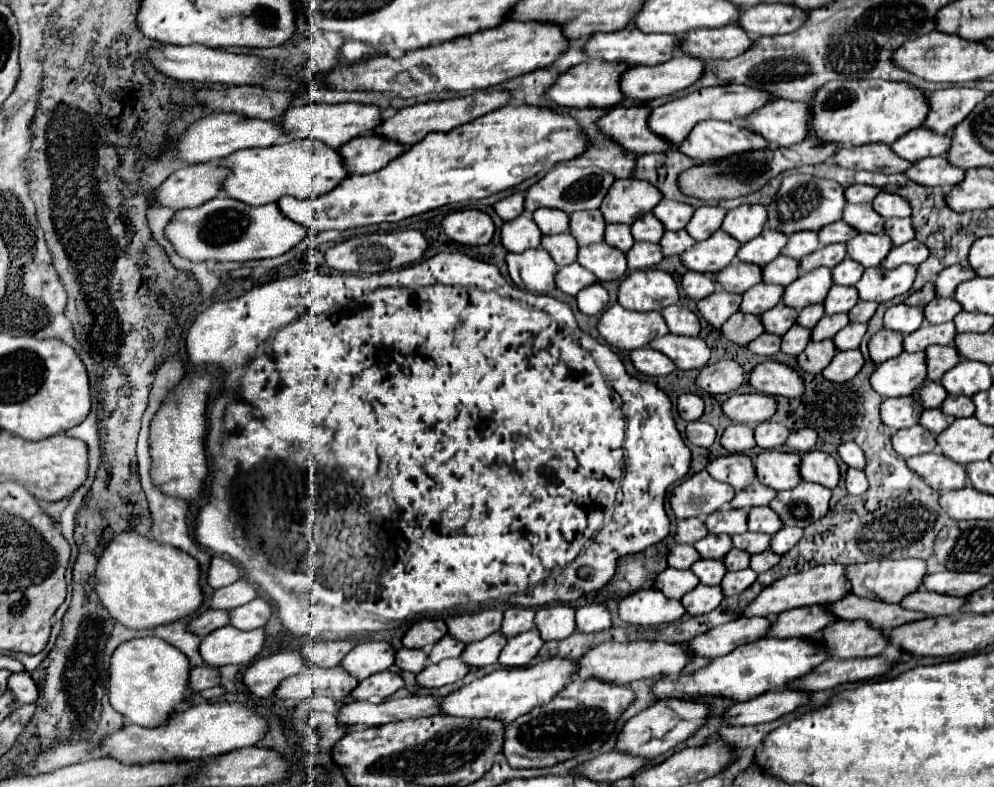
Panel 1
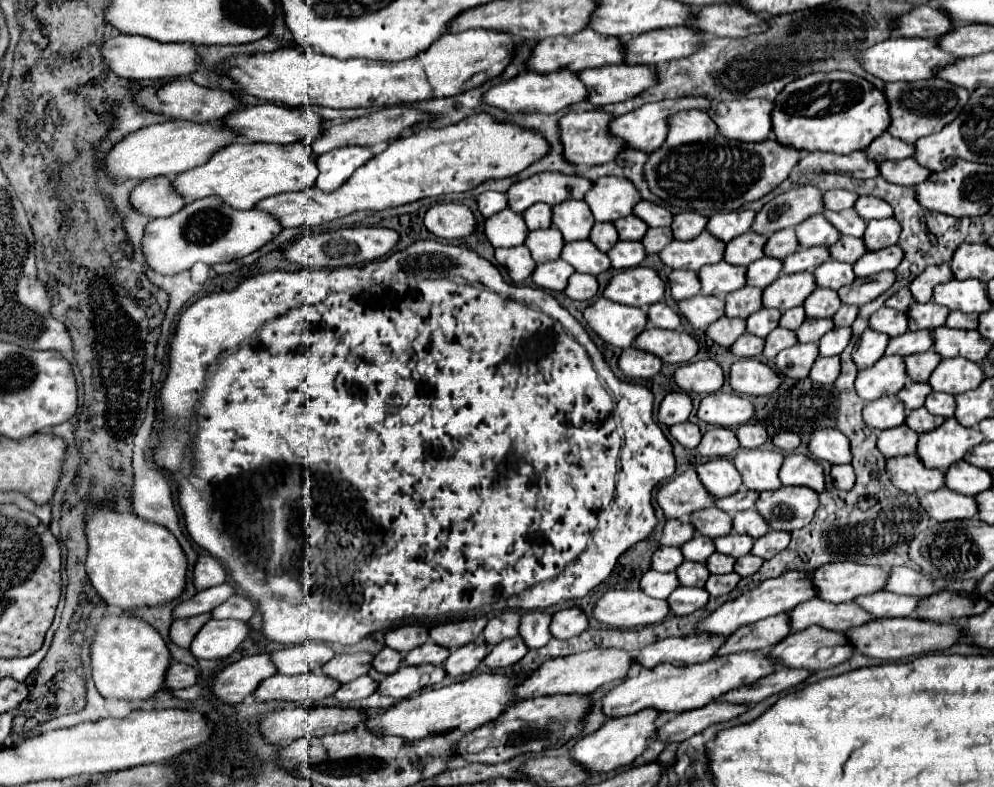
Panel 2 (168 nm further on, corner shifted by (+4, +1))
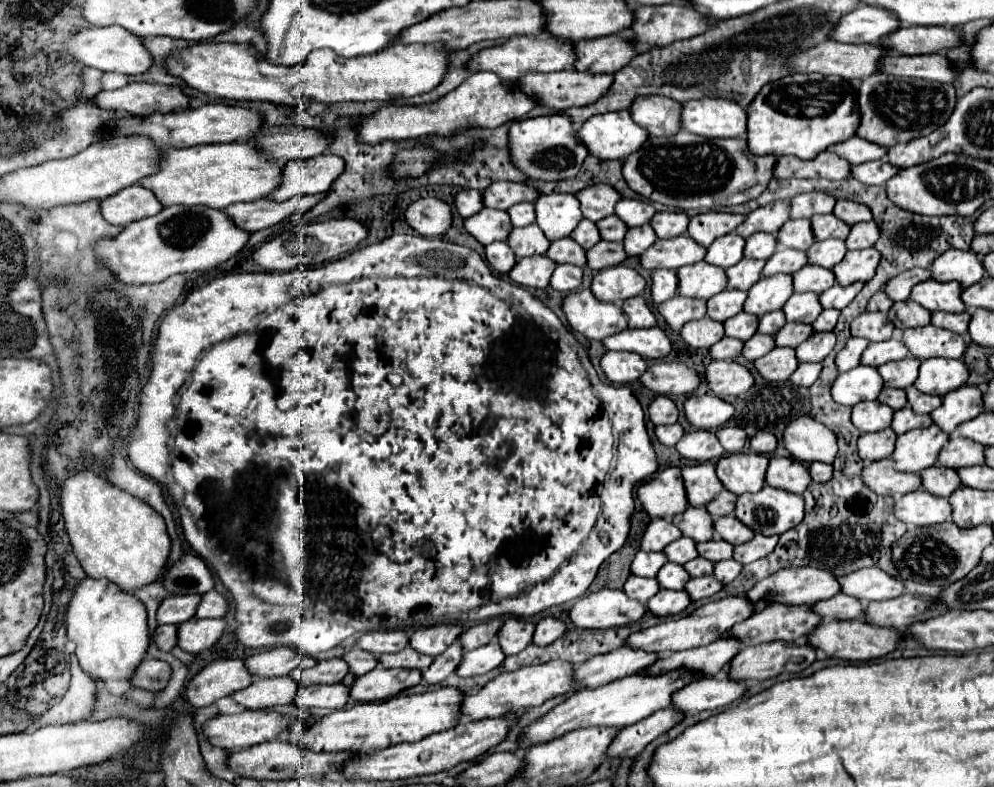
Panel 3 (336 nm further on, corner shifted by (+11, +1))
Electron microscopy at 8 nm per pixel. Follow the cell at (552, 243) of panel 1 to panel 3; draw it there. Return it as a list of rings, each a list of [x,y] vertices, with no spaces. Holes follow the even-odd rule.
[[[532,223],[528,227],[522,227],[522,229],[512,229],[506,241],[508,241],[508,245],[514,253],[516,251],[530,251],[530,253],[516,253],[516,257],[544,255],[546,249],[550,247],[550,241],[542,233],[542,229],[538,229],[536,223]]]

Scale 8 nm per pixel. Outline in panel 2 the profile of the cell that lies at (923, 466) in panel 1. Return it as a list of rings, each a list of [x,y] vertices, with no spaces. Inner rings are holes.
[[[917,455],[889,459],[887,473],[891,475],[893,485],[915,495],[925,495],[945,487],[945,473],[925,467]]]

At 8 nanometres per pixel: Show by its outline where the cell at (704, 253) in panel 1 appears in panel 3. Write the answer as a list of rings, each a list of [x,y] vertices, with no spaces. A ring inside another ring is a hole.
[[[688,235],[672,237],[672,239],[656,239],[650,249],[646,249],[640,255],[640,265],[644,269],[680,269],[684,265],[692,265],[702,261],[706,255],[706,249],[702,245],[696,245],[696,241]]]

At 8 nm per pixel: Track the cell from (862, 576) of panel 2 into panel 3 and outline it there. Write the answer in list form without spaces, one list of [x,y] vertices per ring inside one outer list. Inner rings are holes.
[[[790,567],[758,581],[744,597],[748,601],[768,601],[782,605],[814,605],[838,593],[838,581],[822,569]]]

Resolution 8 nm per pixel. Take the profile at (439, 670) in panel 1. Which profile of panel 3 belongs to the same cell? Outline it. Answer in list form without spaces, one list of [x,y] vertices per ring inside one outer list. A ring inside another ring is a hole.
[[[374,667],[370,673],[360,675],[350,685],[352,701],[380,701],[390,699],[402,689],[420,683],[420,671],[416,669],[386,669]]]

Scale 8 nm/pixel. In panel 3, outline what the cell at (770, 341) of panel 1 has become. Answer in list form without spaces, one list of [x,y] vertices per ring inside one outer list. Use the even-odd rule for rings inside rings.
[[[724,337],[714,347],[710,347],[708,353],[716,361],[720,361],[720,359],[728,361],[728,359],[734,359],[734,357],[738,357],[742,353],[742,345],[744,345],[744,341],[738,341],[738,339],[732,339],[732,337]]]

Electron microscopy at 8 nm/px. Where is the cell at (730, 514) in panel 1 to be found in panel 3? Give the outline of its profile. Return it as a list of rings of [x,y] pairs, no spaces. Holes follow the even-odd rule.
[[[688,507],[684,513],[674,515],[672,523],[682,531],[684,537],[694,539],[696,543],[710,541],[714,535],[714,529],[712,529],[714,521],[704,507]]]

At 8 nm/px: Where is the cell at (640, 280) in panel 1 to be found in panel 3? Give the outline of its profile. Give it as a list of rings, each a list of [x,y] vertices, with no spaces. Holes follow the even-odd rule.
[[[618,265],[598,271],[592,279],[590,291],[598,301],[608,301],[620,305],[622,301],[636,297],[646,287],[646,281],[630,267]]]

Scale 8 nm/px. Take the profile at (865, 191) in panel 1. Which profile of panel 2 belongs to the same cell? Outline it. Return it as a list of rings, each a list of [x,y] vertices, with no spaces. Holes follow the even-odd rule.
[[[833,189],[833,191],[825,191],[825,209],[831,211],[843,211],[855,205],[855,201],[859,199],[857,193],[847,191],[847,189]]]

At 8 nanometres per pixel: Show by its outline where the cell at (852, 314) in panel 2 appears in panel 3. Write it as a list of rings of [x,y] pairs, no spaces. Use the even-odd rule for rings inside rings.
[[[824,309],[818,317],[816,317],[816,321],[812,323],[812,329],[814,331],[832,331],[834,329],[834,325],[836,325],[836,321],[838,321],[838,313],[840,311],[836,311],[836,309]]]

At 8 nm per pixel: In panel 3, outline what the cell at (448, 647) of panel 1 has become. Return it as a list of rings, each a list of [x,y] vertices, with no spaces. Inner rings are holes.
[[[406,647],[394,655],[380,655],[378,657],[378,663],[382,667],[402,667],[402,669],[418,669],[418,671],[424,671],[430,667],[432,663],[432,657],[426,657],[426,655],[420,655],[420,653],[414,653],[414,649]]]

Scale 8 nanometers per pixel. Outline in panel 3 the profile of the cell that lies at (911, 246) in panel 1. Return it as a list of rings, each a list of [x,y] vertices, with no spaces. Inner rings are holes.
[[[874,247],[862,251],[846,251],[844,259],[834,265],[832,273],[842,287],[852,285],[856,281],[866,283],[870,281],[870,277],[874,277],[874,271],[878,267],[878,257],[880,253]]]

